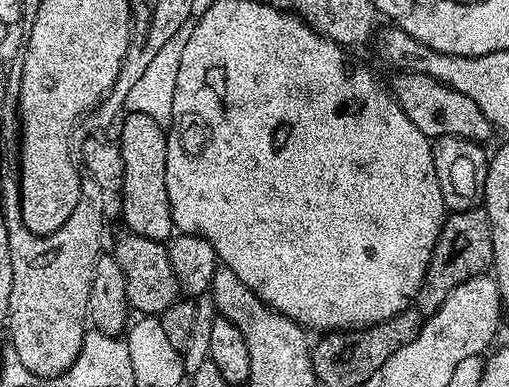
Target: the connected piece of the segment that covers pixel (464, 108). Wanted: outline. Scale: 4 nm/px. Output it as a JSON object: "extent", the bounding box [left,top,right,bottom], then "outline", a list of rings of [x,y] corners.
{"extent":[392,71,492,142],"outline":[[[399,71],[392,84],[392,95],[398,104],[408,114],[408,119],[416,125],[420,134],[431,138],[440,136],[459,136],[465,140],[486,142],[492,133],[492,125],[488,118],[460,90],[452,90],[447,84],[440,83],[436,78],[428,78],[422,73]]]}

